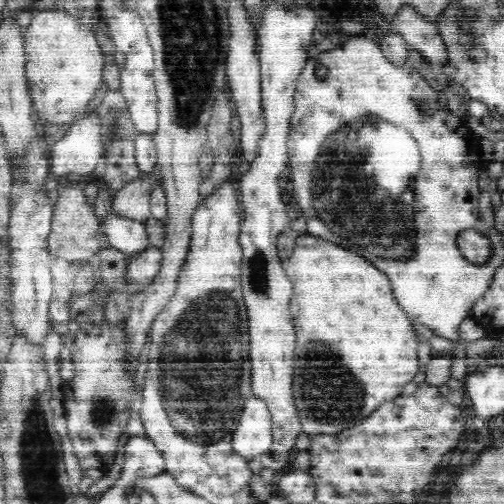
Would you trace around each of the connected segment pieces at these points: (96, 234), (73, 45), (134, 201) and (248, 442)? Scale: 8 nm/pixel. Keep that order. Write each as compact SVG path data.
M63 182L59 184L58 192L59 200L53 208L51 232L47 239L50 254L73 263L88 259L98 251L105 239L93 203L86 197L82 185Z
M42 10L33 12L33 19L24 32L24 66L27 88L31 92L33 108L40 118L40 128L43 132L49 132L45 128L45 122L51 122L55 126L78 118L80 112L94 98L103 83L104 53L100 49L94 33L78 21L62 11Z
M141 177L121 190L113 191L112 203L108 209L109 216L129 217L145 222L151 215L150 190L151 180Z
M253 393L248 396L233 438L234 450L246 458L254 458L270 449L273 444L271 412L261 396Z

